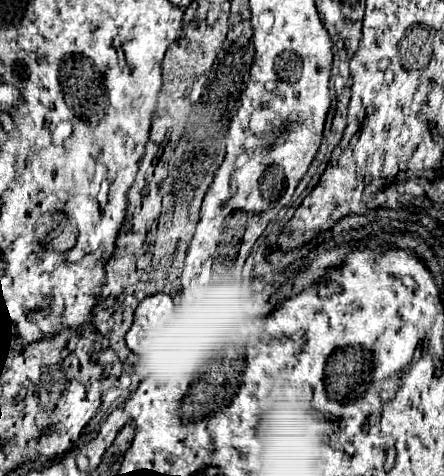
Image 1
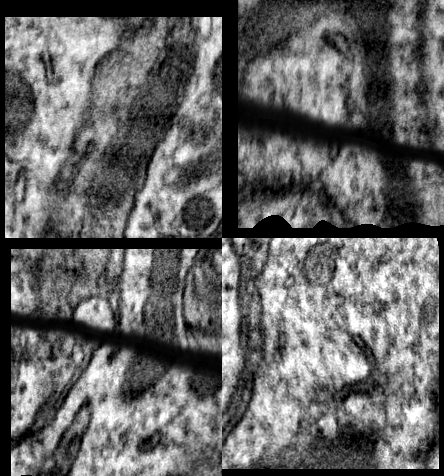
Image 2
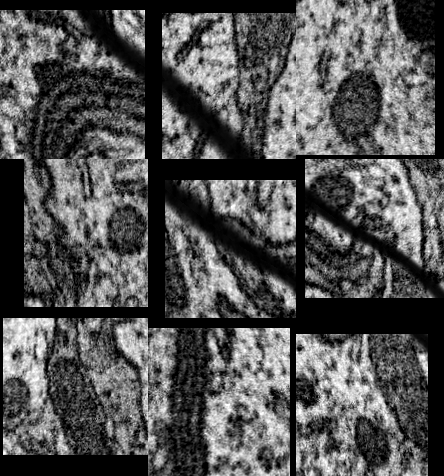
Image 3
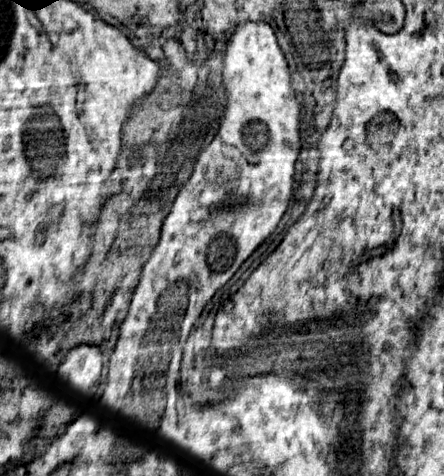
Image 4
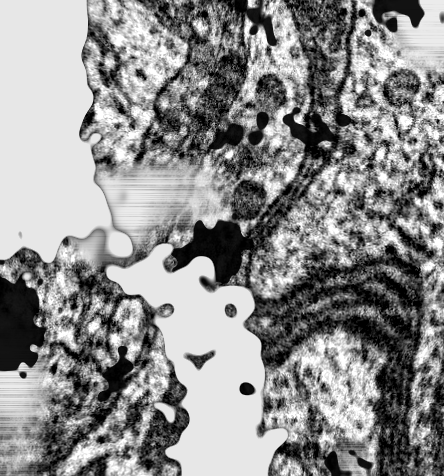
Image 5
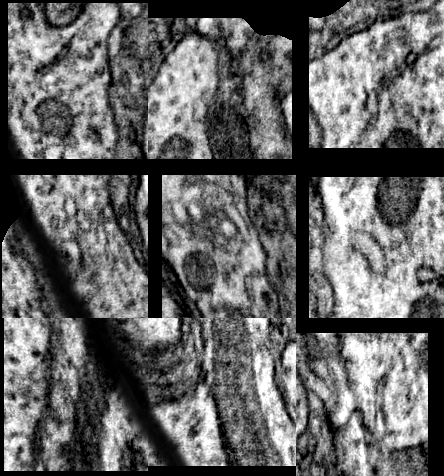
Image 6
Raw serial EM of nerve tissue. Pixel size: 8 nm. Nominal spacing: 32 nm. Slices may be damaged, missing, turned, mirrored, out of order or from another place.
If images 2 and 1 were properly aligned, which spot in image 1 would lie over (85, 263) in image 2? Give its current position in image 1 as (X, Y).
(155, 260)

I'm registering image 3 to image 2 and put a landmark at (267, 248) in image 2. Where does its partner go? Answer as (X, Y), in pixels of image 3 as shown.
(242, 86)

